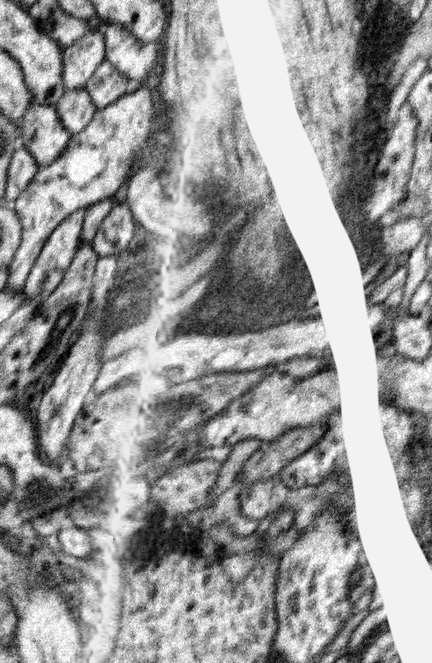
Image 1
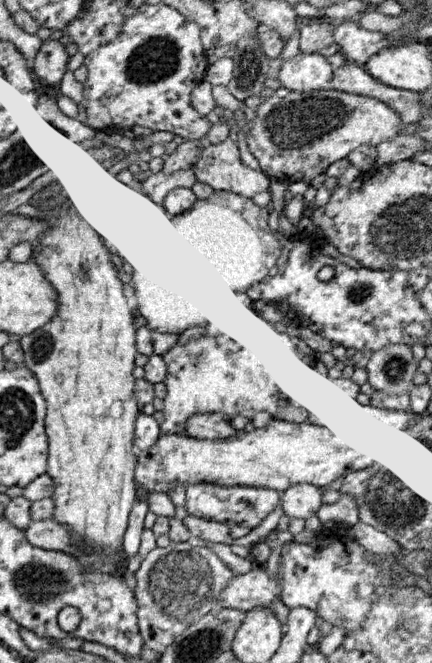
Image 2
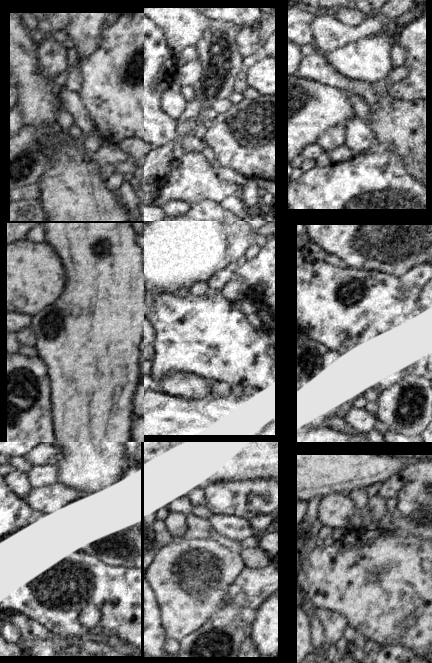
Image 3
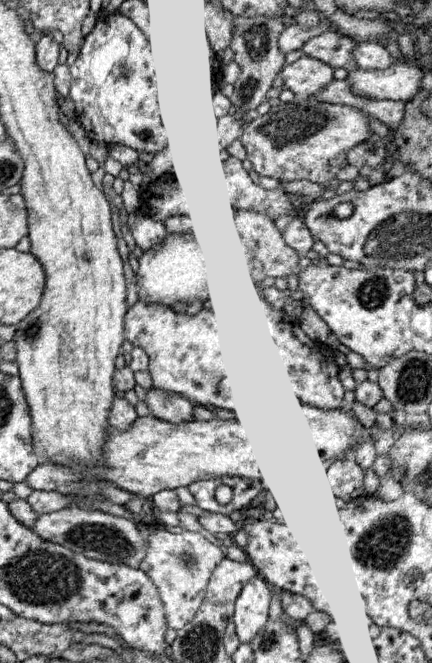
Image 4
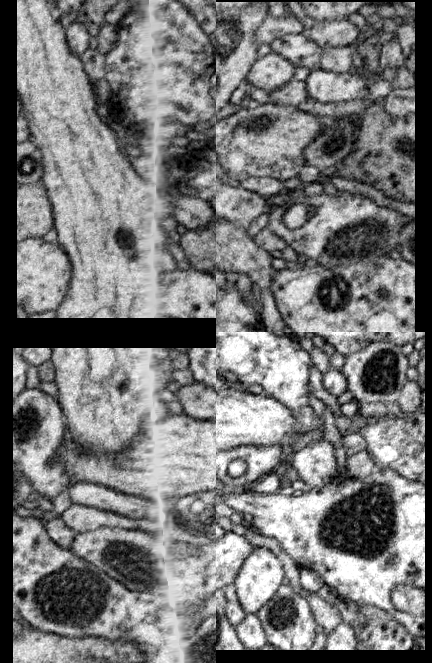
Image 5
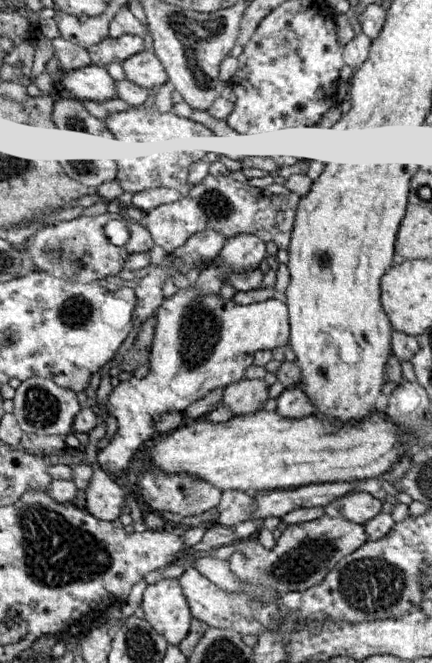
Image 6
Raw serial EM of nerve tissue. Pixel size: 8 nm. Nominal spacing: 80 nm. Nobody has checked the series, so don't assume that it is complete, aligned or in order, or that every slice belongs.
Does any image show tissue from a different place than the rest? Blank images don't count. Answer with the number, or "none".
1

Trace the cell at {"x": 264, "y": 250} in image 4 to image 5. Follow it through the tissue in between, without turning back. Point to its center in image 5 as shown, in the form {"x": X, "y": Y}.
{"x": 228, "y": 248}

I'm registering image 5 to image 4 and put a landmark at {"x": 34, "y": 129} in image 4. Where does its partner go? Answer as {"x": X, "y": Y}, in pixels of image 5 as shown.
{"x": 61, "y": 119}

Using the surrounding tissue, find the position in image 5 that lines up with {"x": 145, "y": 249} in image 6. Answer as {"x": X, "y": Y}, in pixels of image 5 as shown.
{"x": 267, "y": 233}

